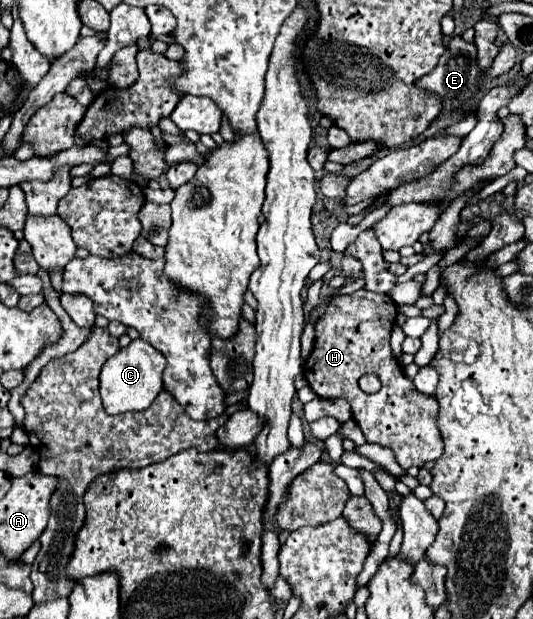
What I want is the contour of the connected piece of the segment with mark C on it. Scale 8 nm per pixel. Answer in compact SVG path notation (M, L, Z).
M135 339L129 347L117 351L101 369L101 401L109 415L147 409L163 389L161 373L165 369L165 357L153 349L147 341Z

